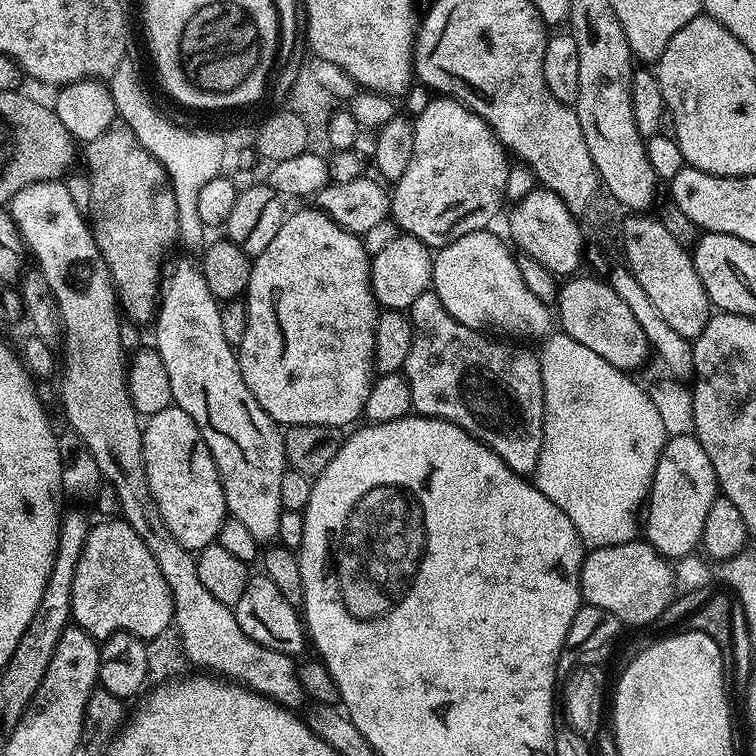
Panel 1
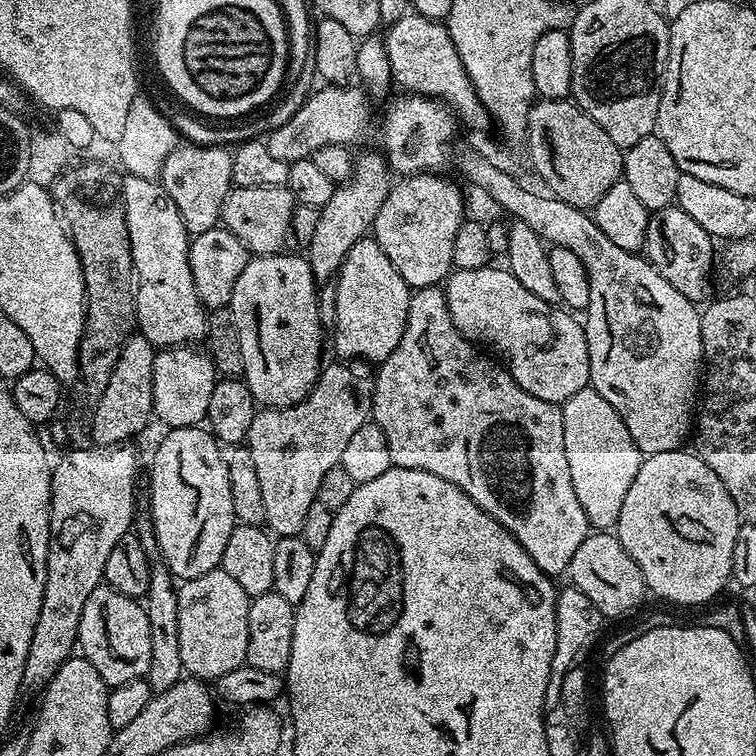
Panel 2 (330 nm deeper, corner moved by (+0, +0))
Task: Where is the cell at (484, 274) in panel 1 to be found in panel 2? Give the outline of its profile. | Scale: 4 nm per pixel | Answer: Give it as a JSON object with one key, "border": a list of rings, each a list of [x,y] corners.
{"border":[[[496,267],[474,270],[456,268],[447,277],[443,289],[450,318],[466,339],[485,349],[493,348],[488,350],[497,357],[504,356],[500,358],[508,373],[518,382],[518,386],[522,386],[522,390],[534,394],[534,398],[542,398],[557,406],[563,405],[572,395],[578,394],[590,384],[590,354],[581,321],[575,320],[571,311],[553,310],[546,302],[542,302],[542,298],[534,298],[534,294],[530,294],[530,290],[526,290],[526,286],[522,286],[522,282],[518,282],[518,278],[514,278],[511,271]]]}

